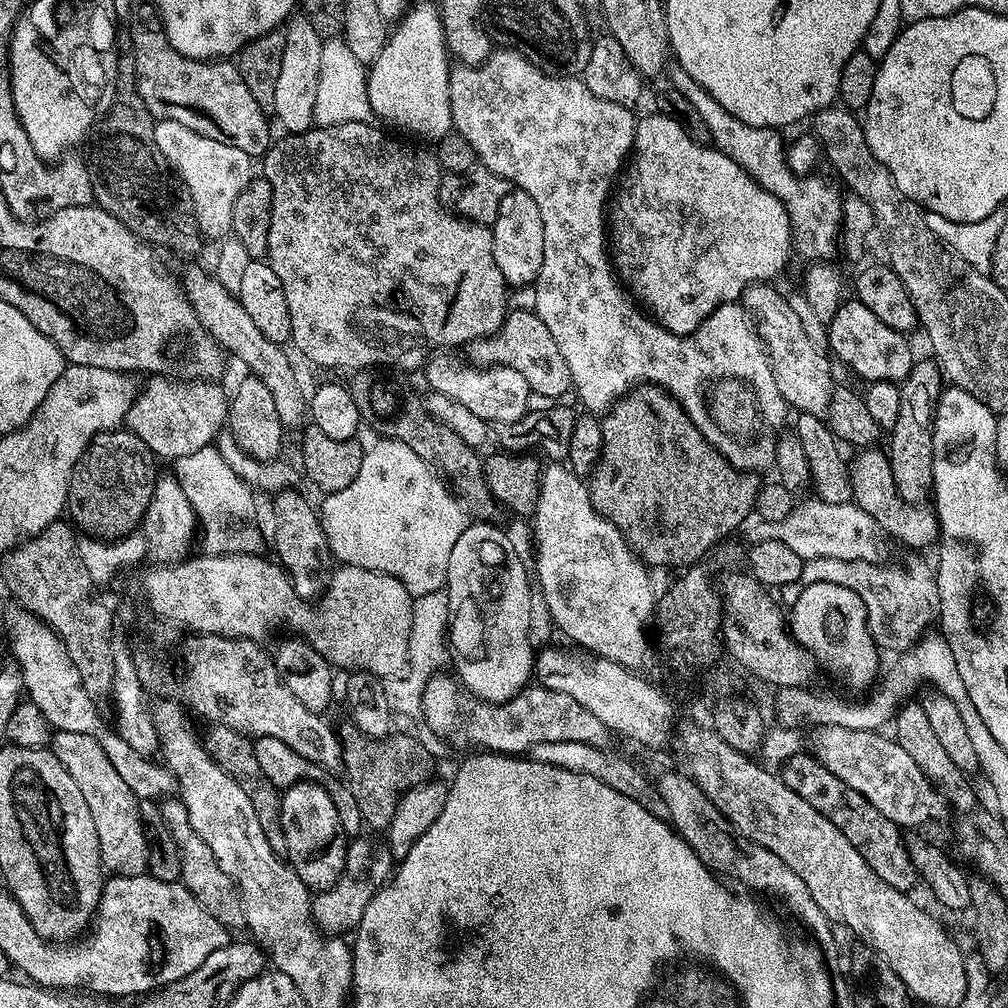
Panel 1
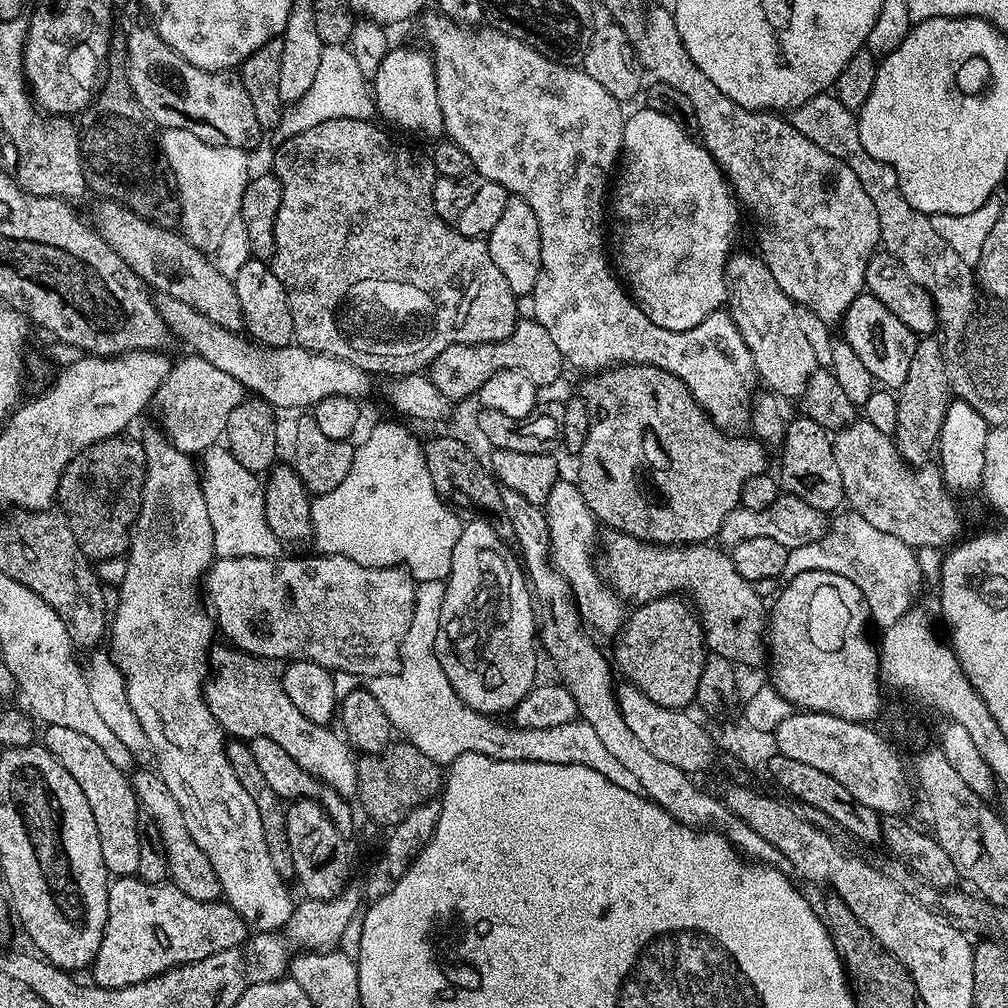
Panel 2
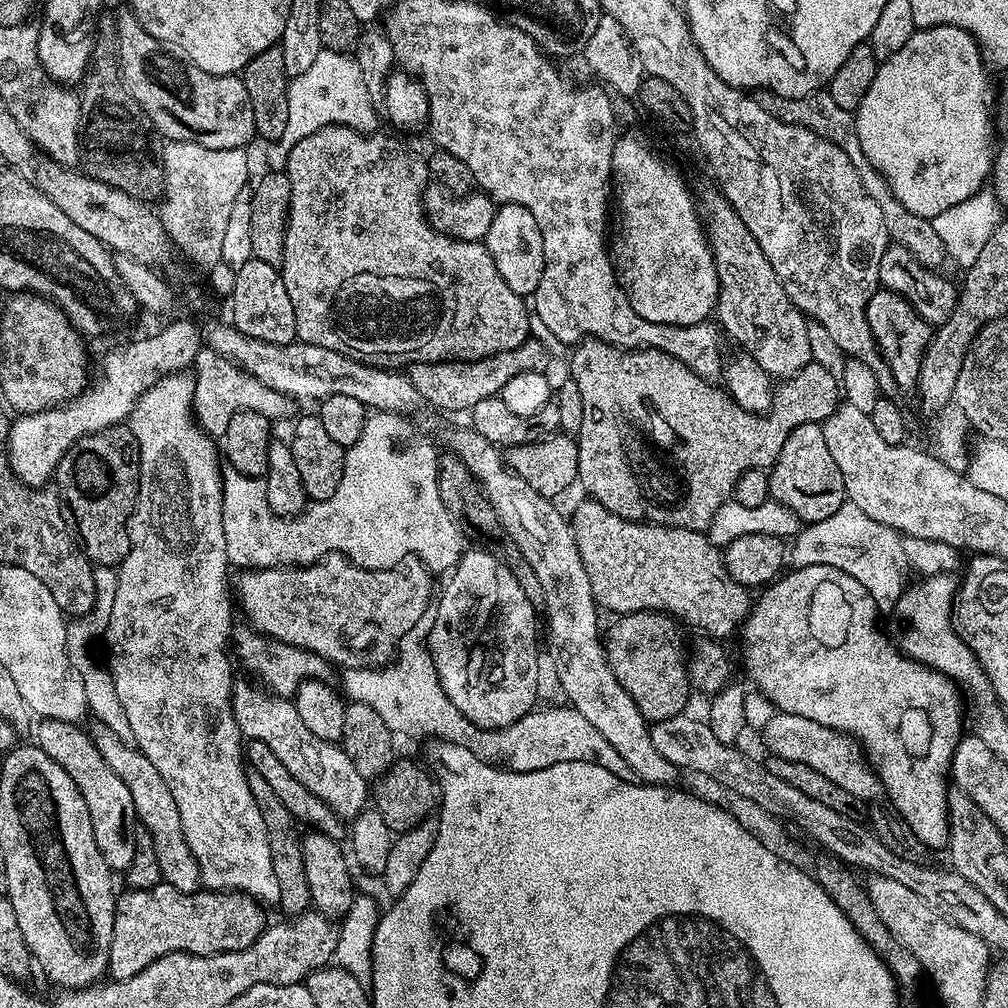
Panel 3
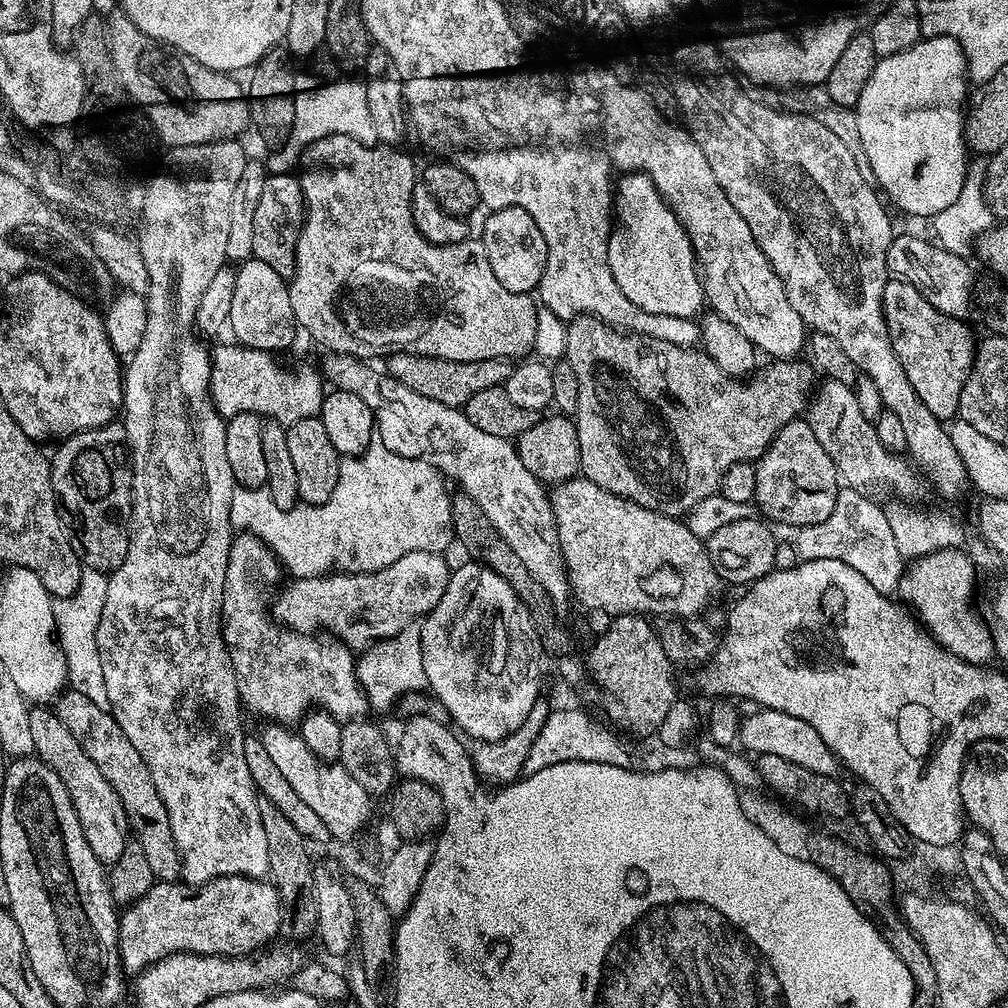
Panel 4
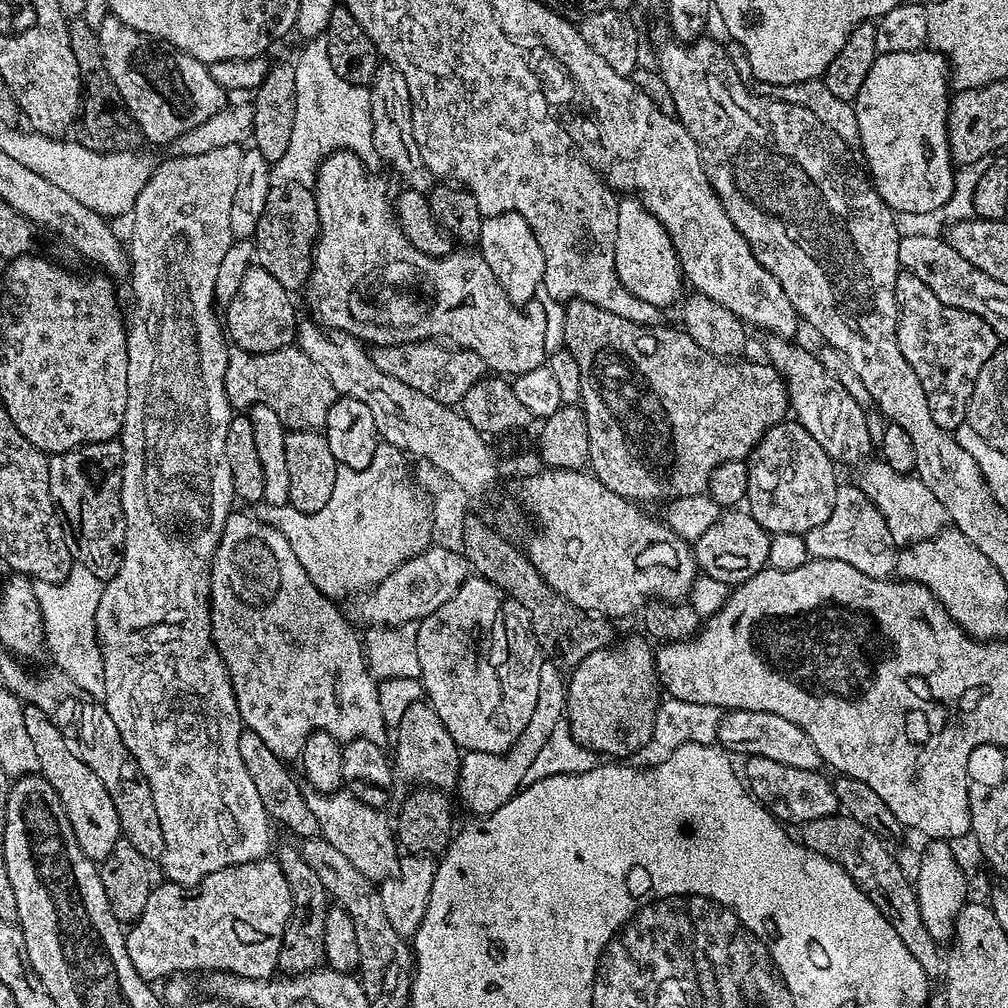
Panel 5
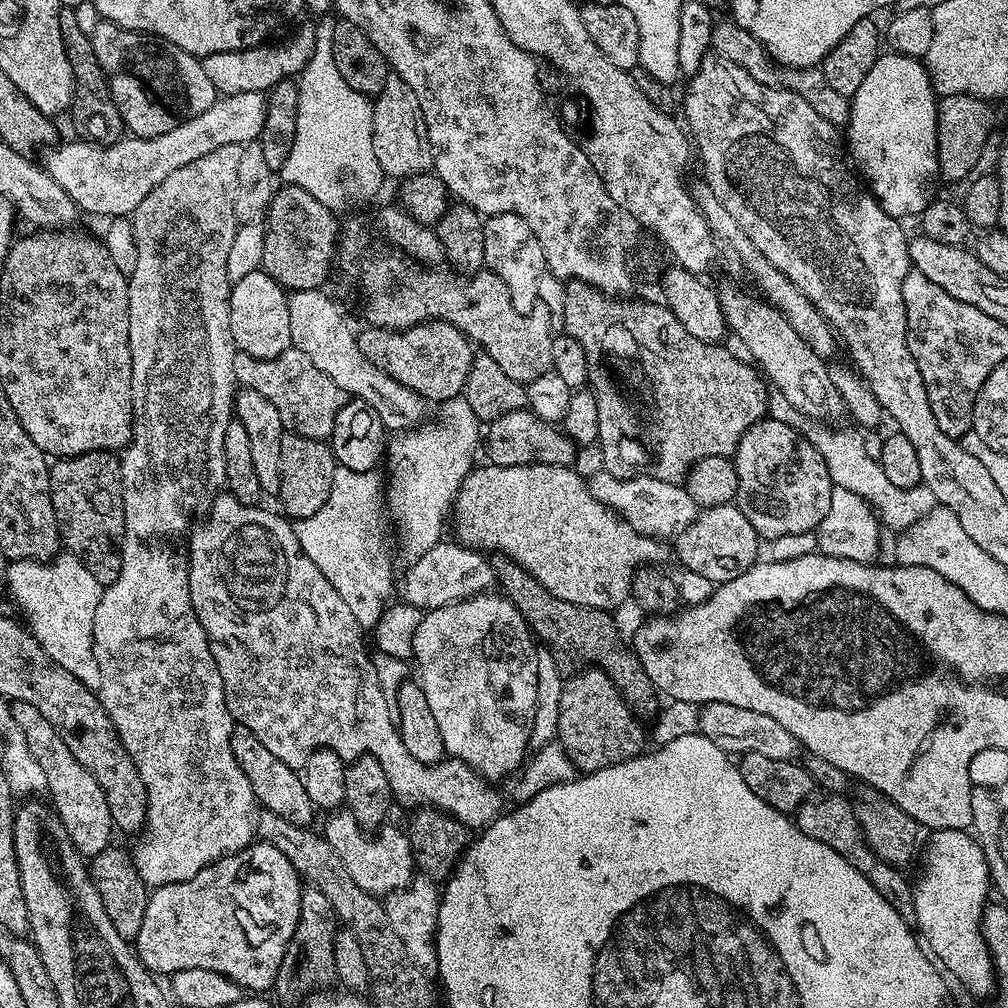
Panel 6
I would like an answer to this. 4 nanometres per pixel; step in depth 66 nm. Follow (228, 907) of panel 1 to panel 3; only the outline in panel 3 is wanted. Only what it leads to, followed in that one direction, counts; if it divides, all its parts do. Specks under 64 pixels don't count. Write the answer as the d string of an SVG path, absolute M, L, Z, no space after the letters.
M99 722L93 723L90 735L94 746L98 746L98 754L106 758L106 766L126 782L126 790L130 790L130 798L134 798L136 819L146 830L150 830L150 838L154 840L154 854L158 854L158 870L163 883L174 886L174 890L183 892L199 892L202 888L198 862L194 854L190 854L190 846L186 846L186 834L182 834L182 818L178 814L178 802L174 802L174 794L170 794L170 786L162 782L162 774L134 746L127 748L125 737L114 734L110 726Z

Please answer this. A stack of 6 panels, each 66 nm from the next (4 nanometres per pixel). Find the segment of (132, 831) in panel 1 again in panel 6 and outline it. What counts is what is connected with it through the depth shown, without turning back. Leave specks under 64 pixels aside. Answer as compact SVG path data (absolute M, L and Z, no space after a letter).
M21 700L11 701L14 722L22 728L22 734L26 736L26 743L30 746L30 754L34 754L34 762L42 766L46 774L47 795L52 796L52 804L56 807L55 819L64 828L64 834L73 848L80 853L81 857L91 858L106 850L113 843L112 832L114 823L110 814L110 806L106 802L106 794L94 774L70 754L66 742L62 742L60 735L42 718L42 713L30 702Z

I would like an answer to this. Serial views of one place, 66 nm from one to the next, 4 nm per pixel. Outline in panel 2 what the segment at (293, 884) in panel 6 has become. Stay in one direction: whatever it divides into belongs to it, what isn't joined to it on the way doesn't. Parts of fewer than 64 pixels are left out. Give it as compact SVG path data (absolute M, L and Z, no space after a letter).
M121 876L108 886L108 921L102 938L102 946L90 965L90 973L97 988L126 988L146 982L181 964L193 964L196 960L210 958L222 950L230 950L248 939L250 929L227 902L198 902L190 894L182 894L170 882L146 884L136 876Z

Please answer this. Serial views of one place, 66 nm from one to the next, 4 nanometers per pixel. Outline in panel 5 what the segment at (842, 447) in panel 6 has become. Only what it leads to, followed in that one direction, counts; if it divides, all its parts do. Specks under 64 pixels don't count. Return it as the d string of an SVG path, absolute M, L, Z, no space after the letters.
M879 458L865 459L857 468L860 469L856 472L854 484L865 492L870 502L881 512L895 545L917 544L945 531L949 523L948 511L942 502L938 502L938 498L934 498L930 486L923 484L919 476L890 470L890 466L886 466Z

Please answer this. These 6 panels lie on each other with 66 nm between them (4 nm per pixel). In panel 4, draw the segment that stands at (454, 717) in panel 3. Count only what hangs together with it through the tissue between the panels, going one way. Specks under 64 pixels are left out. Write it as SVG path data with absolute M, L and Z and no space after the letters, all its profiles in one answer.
M419 623L407 624L399 634L389 640L377 640L363 649L362 655L357 659L356 677L364 687L373 713L390 711L403 692L412 692L415 688L423 689L427 685L428 679L422 666L420 627Z

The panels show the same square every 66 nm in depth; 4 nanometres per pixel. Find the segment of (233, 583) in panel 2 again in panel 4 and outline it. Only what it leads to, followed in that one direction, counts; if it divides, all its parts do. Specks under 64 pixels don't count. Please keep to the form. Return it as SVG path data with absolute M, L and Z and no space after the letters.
M411 552L377 572L302 576L293 579L293 584L283 585L284 593L271 601L270 612L285 628L313 634L323 630L346 647L363 650L377 640L396 636L407 624L417 623L438 606L450 575L444 559L438 552Z

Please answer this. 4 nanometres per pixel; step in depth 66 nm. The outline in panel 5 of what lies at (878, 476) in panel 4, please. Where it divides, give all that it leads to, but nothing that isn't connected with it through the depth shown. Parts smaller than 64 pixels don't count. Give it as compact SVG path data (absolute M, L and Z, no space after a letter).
M772 338L769 341L766 360L778 369L780 377L784 379L788 406L795 423L804 427L806 434L810 434L810 438L814 438L814 442L826 450L833 462L863 461L874 448L866 430L866 409L850 398L837 378L832 378L826 372L815 351L807 352L792 344L796 342L784 338Z

